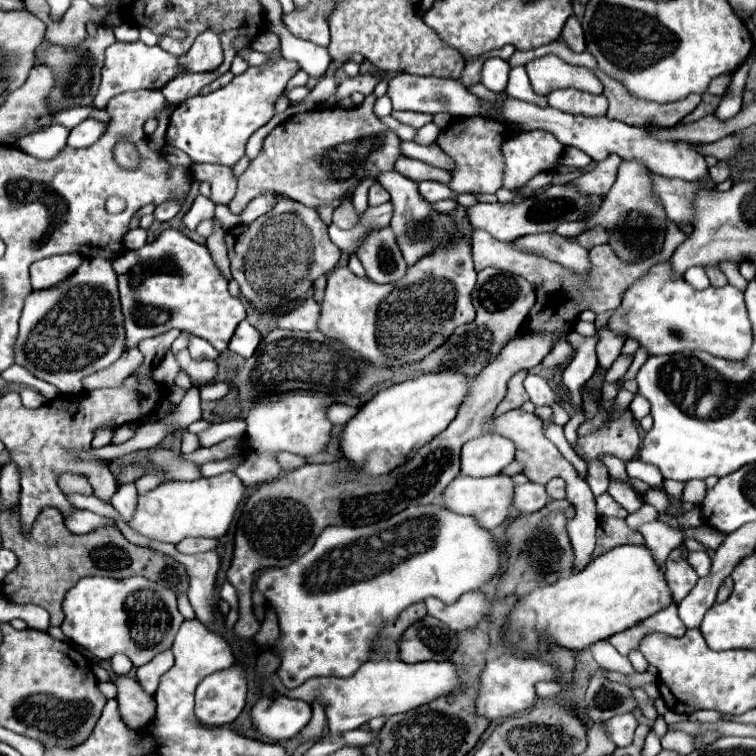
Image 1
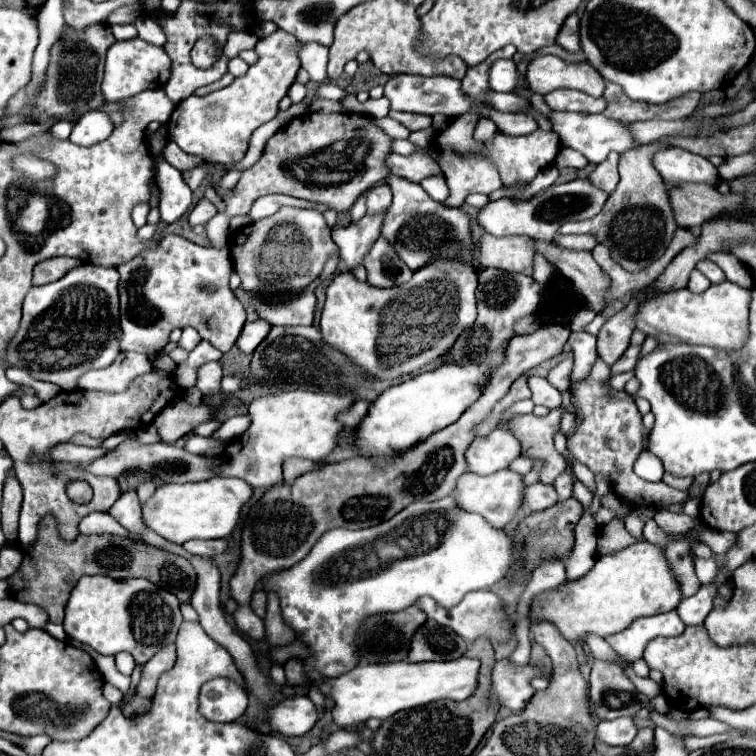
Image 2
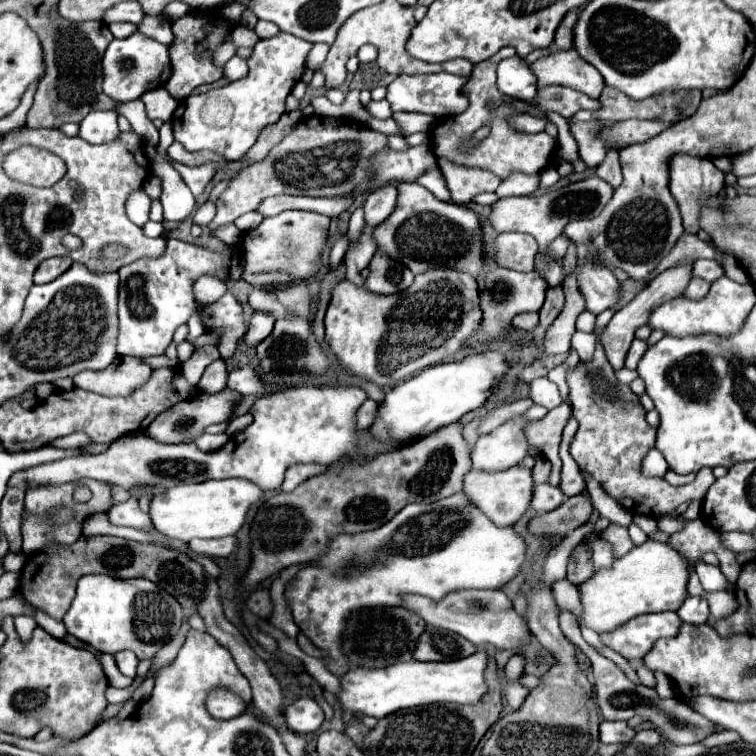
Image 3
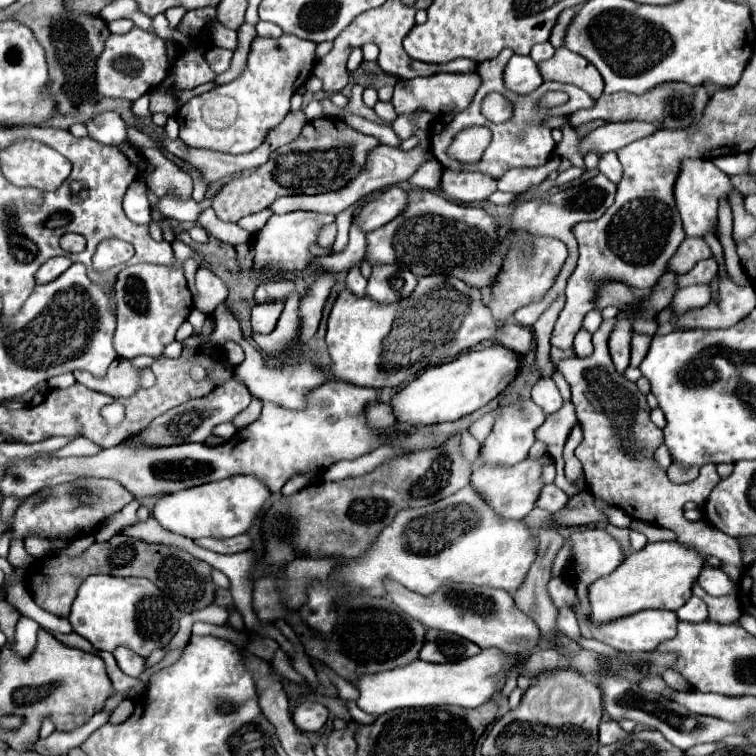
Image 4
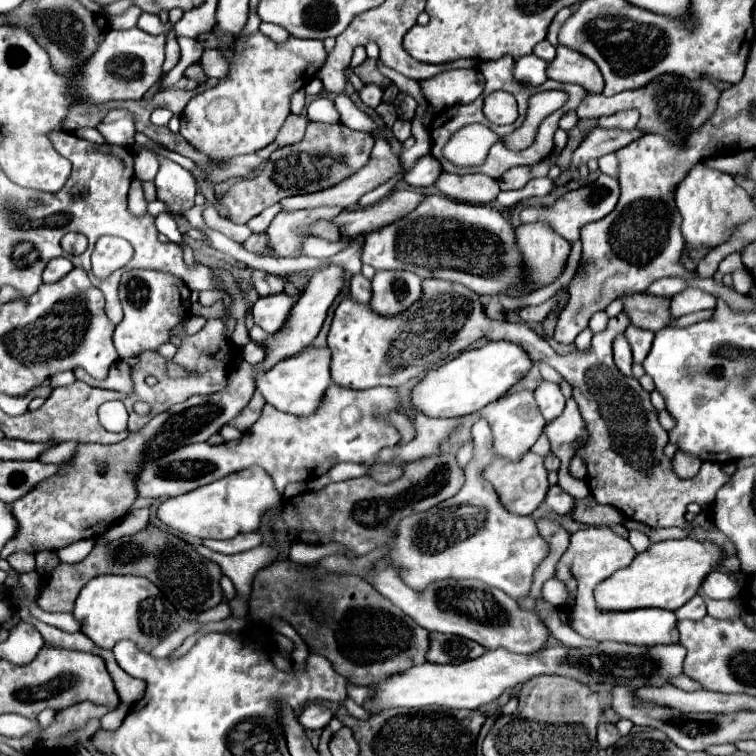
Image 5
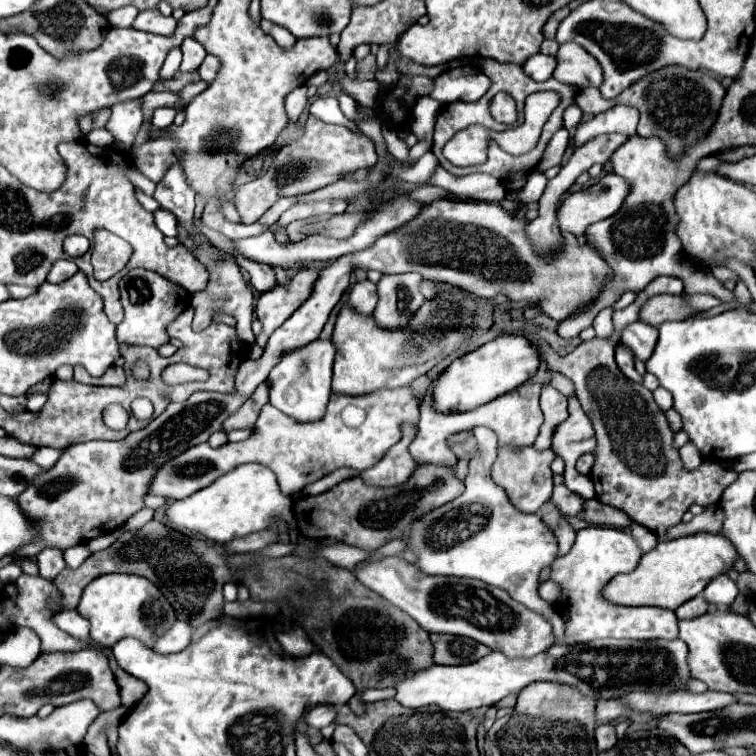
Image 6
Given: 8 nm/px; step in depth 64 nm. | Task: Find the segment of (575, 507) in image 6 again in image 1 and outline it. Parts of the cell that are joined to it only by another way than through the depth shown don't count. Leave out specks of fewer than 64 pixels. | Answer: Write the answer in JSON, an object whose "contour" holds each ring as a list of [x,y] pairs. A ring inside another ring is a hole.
{"contour":[[[528,482],[528,484],[522,484],[516,488],[514,508],[518,508],[524,514],[532,514],[532,512],[544,508],[548,502],[550,502],[550,496],[548,496],[546,488],[540,484]]]}

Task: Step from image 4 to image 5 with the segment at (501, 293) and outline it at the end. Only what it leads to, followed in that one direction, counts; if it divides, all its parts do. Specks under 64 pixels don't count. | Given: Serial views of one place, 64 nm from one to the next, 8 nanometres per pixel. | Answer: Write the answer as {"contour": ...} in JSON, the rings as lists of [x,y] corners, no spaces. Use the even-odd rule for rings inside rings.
{"contour":[[[546,222],[518,226],[518,246],[528,264],[528,280],[534,288],[554,282],[568,260],[570,244]]]}

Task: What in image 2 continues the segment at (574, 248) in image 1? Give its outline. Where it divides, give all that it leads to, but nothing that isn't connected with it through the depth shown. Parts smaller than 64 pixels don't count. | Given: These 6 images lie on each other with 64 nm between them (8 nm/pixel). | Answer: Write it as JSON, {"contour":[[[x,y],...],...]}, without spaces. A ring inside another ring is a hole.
{"contour":[[[536,242],[536,252],[544,254],[564,278],[574,282],[574,292],[584,300],[588,310],[596,314],[604,310],[604,294],[610,286],[610,278],[604,270],[600,270],[592,252],[564,250],[554,242]]]}

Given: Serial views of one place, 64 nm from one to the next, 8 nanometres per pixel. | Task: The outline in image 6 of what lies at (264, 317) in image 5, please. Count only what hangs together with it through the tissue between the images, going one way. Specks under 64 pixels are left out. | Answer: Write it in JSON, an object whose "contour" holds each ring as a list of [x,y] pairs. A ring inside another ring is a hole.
{"contour":[[[314,264],[308,268],[302,268],[296,276],[290,278],[288,286],[274,286],[272,290],[266,290],[260,294],[256,304],[256,316],[262,322],[262,332],[256,336],[258,346],[266,346],[268,336],[280,328],[288,316],[296,312],[296,308],[312,294],[314,282],[318,280],[322,266]]]}

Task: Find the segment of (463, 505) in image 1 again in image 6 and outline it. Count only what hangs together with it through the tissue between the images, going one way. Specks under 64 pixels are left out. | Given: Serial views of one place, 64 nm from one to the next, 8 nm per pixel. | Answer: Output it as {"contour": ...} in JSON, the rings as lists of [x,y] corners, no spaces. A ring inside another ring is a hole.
{"contour":[[[502,446],[502,448],[498,448],[498,458],[492,466],[492,478],[498,486],[502,486],[508,492],[512,504],[518,510],[536,512],[552,496],[554,482],[552,482],[550,464],[552,464],[554,458],[556,458],[556,452],[552,448],[536,450],[534,446],[522,446],[522,448]]]}

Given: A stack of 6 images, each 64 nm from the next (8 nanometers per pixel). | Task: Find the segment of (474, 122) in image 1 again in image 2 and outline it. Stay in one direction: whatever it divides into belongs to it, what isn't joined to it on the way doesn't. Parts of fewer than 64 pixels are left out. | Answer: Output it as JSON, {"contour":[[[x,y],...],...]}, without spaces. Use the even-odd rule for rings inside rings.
{"contour":[[[482,118],[482,120],[478,120],[478,124],[476,124],[474,138],[476,138],[476,140],[490,140],[496,130],[498,130],[498,126],[496,126],[490,118]],[[444,150],[438,164],[450,188],[450,196],[444,202],[446,206],[462,206],[468,194],[490,194],[502,186],[496,166],[484,158],[460,158],[458,154],[452,154],[452,150]]]}

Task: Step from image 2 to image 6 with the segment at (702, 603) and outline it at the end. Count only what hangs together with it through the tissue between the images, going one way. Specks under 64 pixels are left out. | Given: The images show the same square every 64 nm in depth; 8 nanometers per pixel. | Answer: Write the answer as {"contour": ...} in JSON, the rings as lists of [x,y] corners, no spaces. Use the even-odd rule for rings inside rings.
{"contour":[[[698,594],[698,596],[694,596],[692,600],[688,600],[688,602],[684,602],[682,606],[678,606],[674,612],[676,612],[678,620],[684,620],[684,618],[696,618],[696,616],[708,612],[708,602],[704,600],[702,594]]]}

